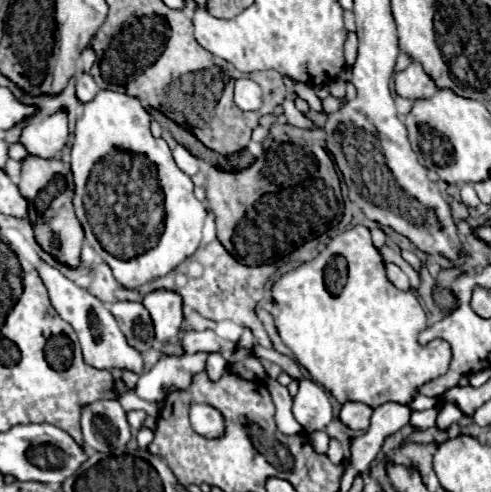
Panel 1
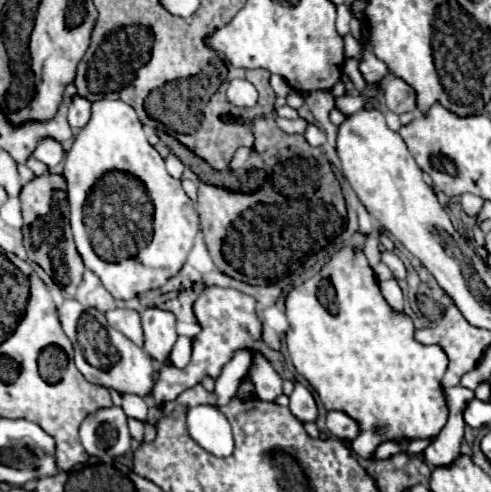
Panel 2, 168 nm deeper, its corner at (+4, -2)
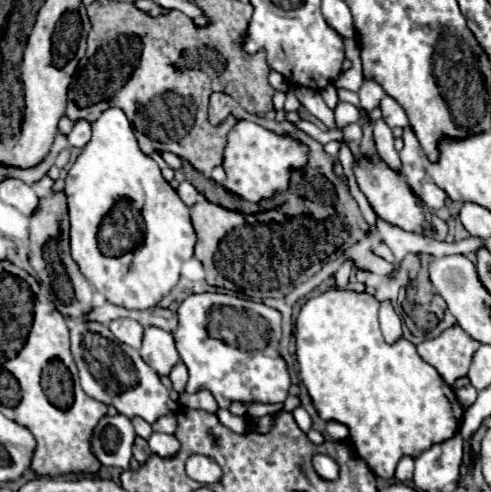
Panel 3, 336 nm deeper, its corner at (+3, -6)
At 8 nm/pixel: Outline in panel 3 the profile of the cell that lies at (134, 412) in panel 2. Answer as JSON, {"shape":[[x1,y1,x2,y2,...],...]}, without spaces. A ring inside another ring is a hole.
{"shape":[[135,416,135,418,131,418,131,422,133,422,133,426,135,426,135,432,141,436,141,438,149,438,151,436,151,424,149,422,145,422,143,418,139,418,139,416]]}

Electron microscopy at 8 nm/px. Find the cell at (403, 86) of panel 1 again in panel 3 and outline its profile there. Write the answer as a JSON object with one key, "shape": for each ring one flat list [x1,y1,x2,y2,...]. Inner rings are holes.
{"shape":[[385,96,385,98,381,100,379,108,383,110,383,120,385,120,385,122,387,122,391,128,395,128,395,126,405,128,405,126,409,124,409,118,407,118,405,110,401,108,401,104,399,104,395,98]]}

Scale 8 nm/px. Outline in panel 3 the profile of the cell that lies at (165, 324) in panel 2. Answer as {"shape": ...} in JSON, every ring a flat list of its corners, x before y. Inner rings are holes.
{"shape":[[157,326,145,328,143,346,139,352,141,352,141,358,157,374,169,374,171,368,179,362,179,352,175,348,173,334,163,328,157,328]]}

